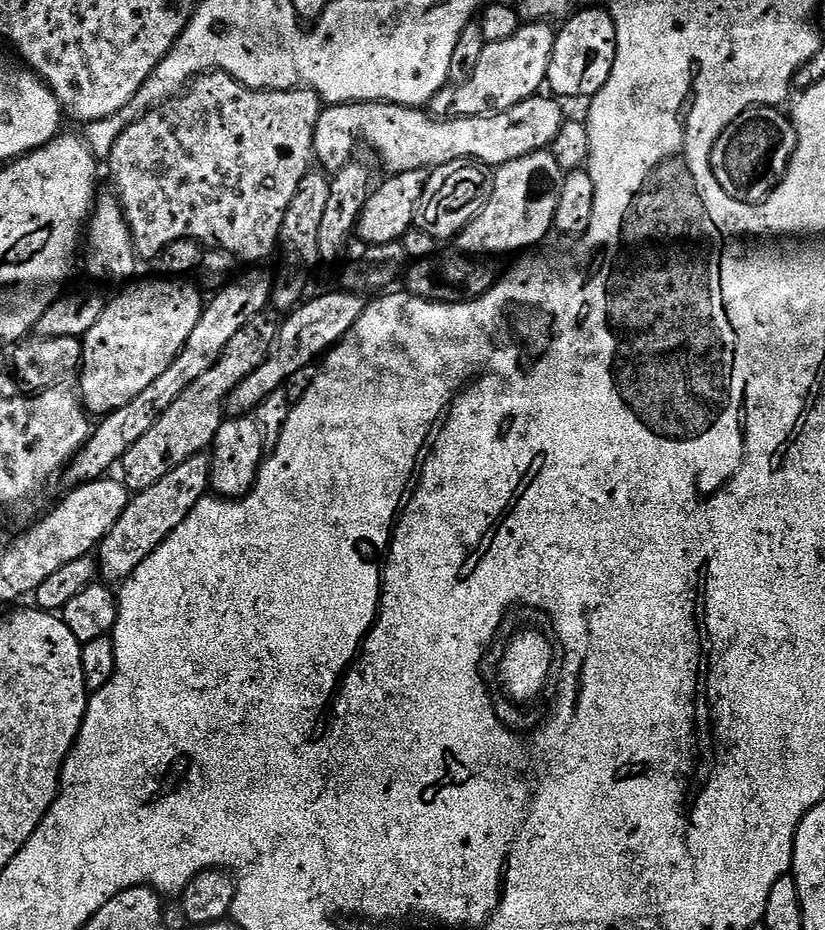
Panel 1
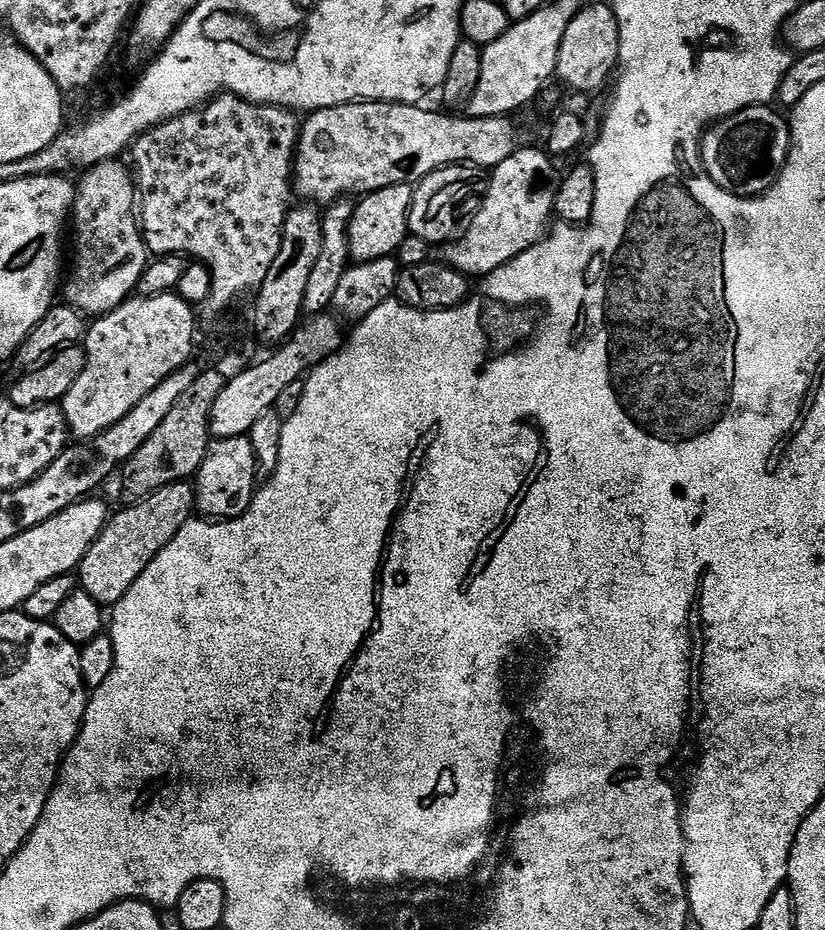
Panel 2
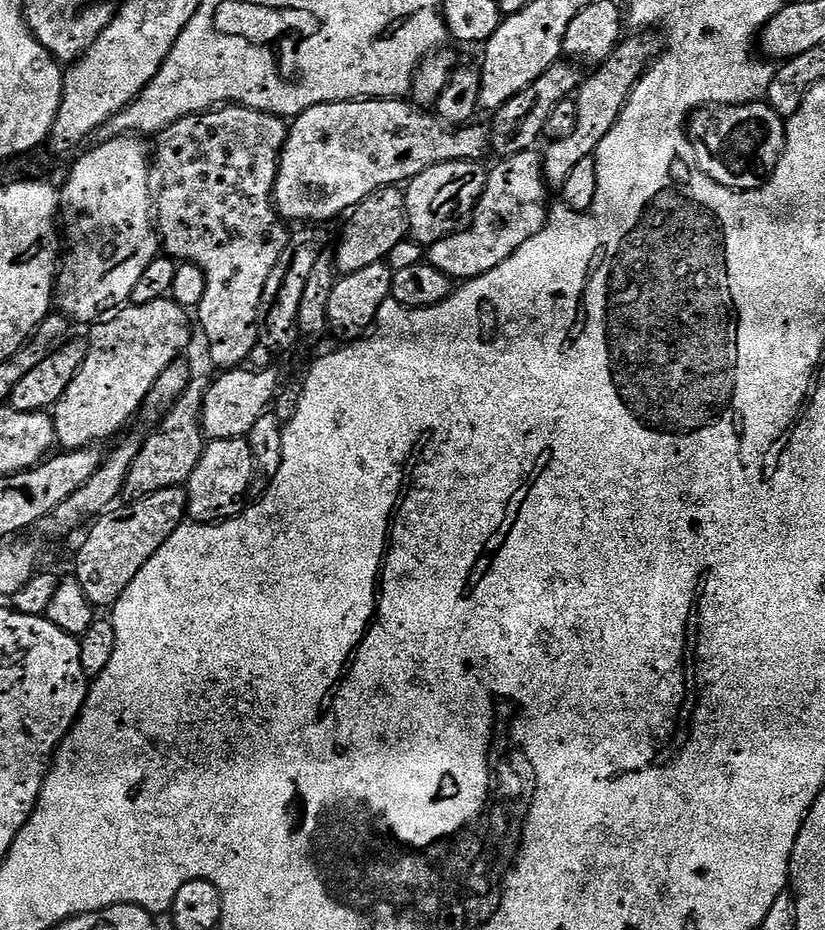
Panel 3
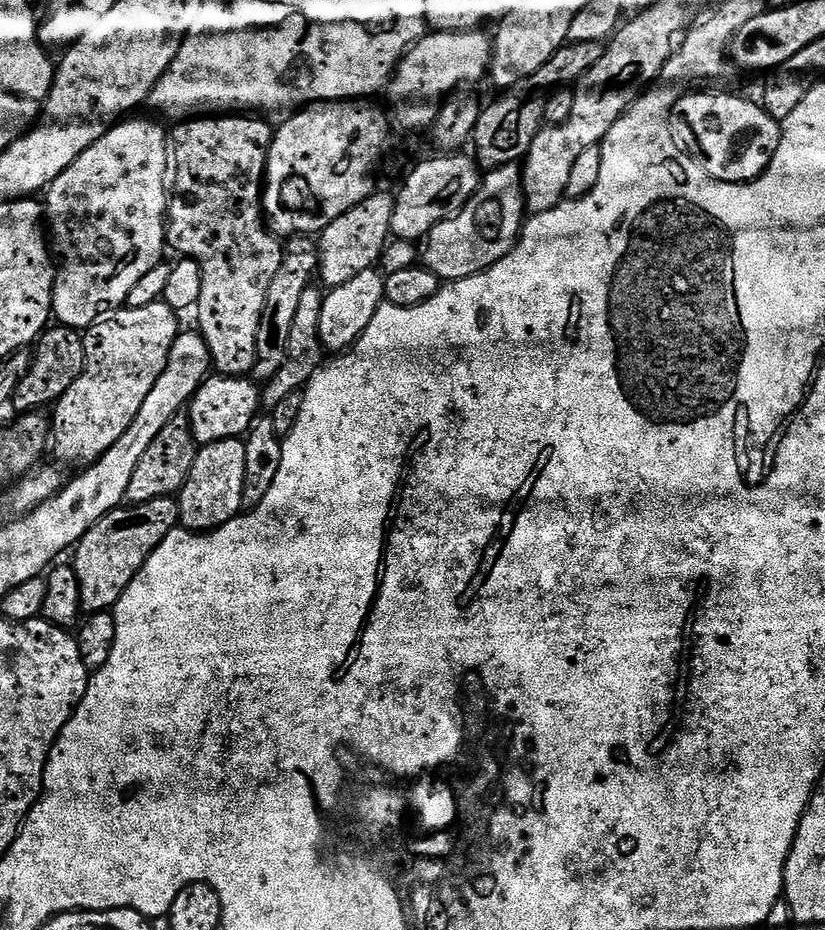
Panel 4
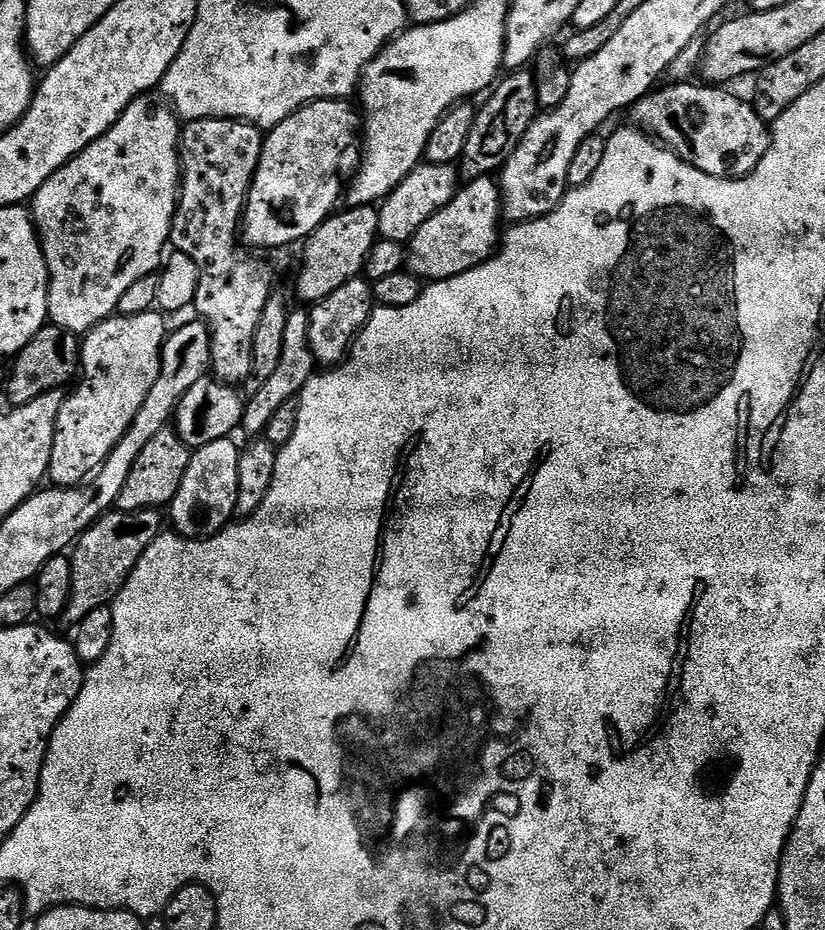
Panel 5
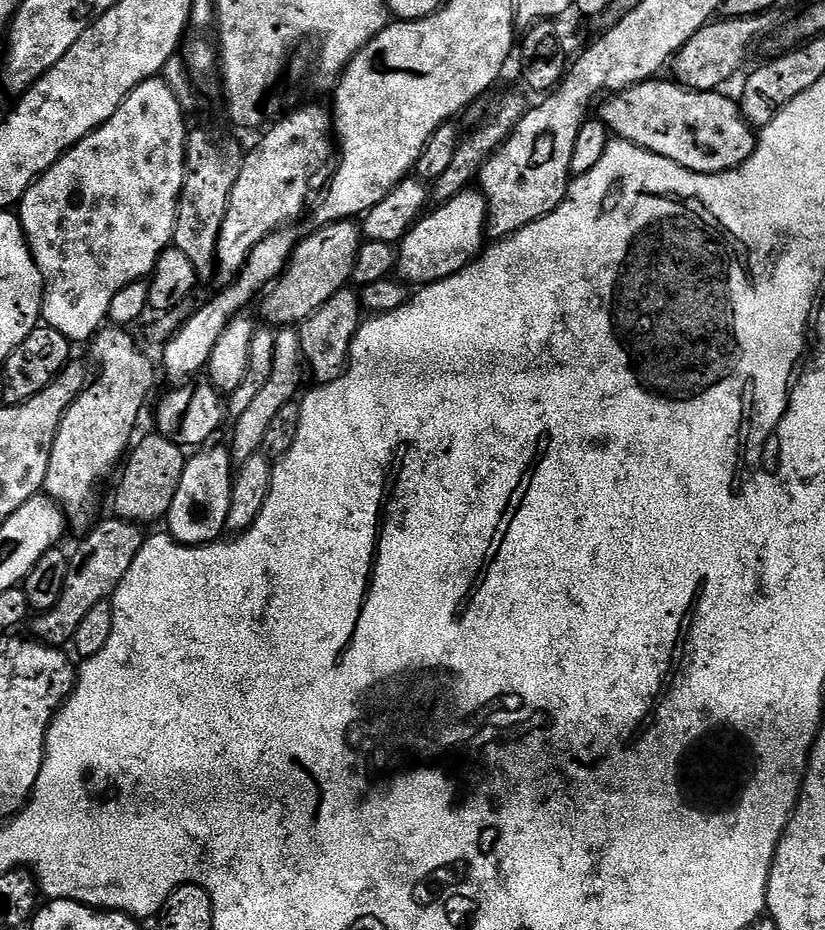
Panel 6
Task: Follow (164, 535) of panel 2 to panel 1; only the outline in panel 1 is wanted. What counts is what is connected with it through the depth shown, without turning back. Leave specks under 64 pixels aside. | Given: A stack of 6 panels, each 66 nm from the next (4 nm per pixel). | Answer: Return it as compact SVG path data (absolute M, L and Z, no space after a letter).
M201 454L182 462L162 482L154 482L154 486L137 491L118 522L98 547L98 572L105 581L123 582L162 546L162 542L171 532L178 530L182 522L186 522L186 514L194 510L199 500L209 495L212 483L211 455Z

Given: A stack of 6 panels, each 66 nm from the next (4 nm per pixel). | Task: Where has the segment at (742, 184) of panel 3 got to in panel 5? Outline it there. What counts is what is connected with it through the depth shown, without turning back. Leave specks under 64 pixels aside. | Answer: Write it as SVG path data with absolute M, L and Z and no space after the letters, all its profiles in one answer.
M672 84L649 92L632 105L631 123L706 174L749 176L772 141L769 125L749 101L747 104L742 97L728 92L732 90L727 87L700 84Z

